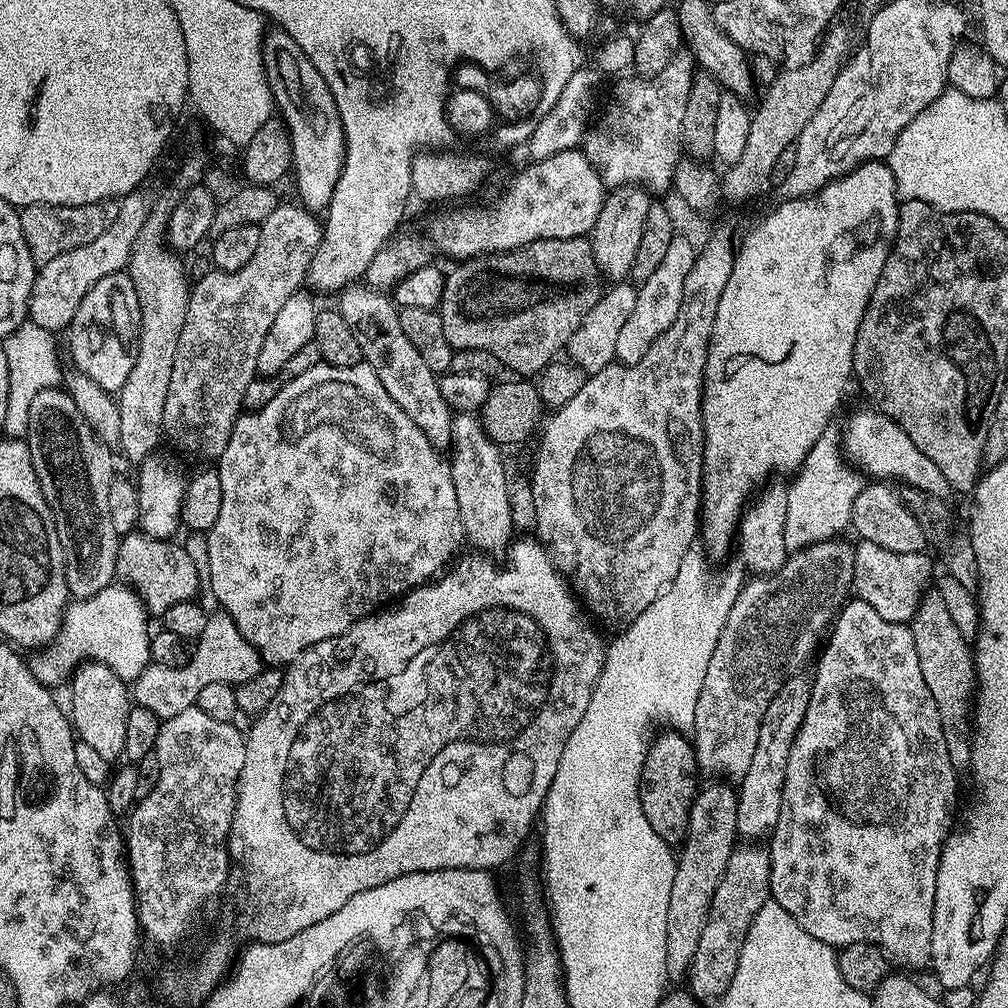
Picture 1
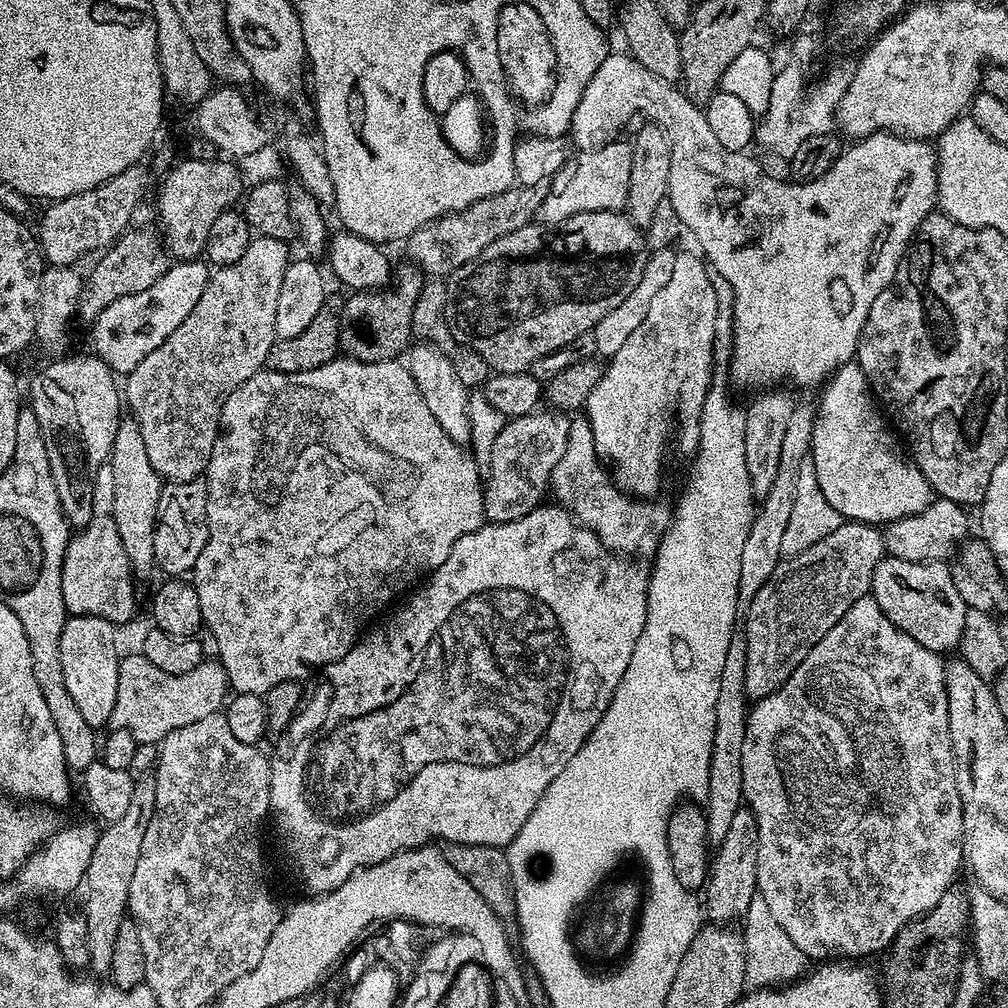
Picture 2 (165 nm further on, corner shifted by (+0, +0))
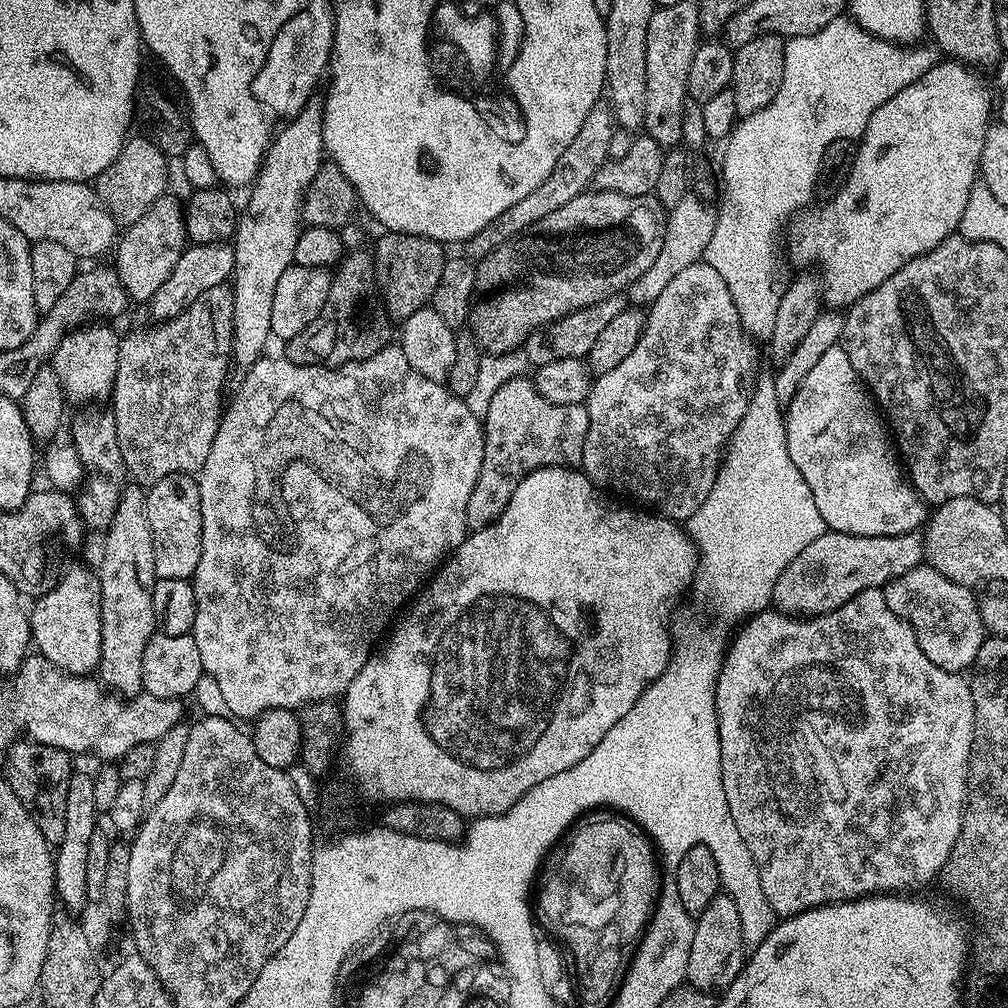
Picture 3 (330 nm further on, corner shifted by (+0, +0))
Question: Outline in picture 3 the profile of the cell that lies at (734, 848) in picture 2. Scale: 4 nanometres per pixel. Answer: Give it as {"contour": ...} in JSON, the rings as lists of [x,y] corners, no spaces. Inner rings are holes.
{"contour":[[[727,894],[714,897],[710,906],[706,906],[706,910],[695,917],[695,921],[694,942],[690,942],[687,983],[699,992],[709,994],[715,993],[715,988],[729,988],[734,978],[738,978],[738,974],[744,969],[746,959],[742,918],[738,914],[736,899]]]}

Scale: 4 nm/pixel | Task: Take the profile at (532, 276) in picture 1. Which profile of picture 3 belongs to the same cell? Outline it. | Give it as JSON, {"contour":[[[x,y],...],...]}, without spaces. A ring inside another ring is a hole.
{"contour":[[[589,190],[574,198],[574,202],[566,202],[566,206],[554,210],[554,214],[546,214],[527,234],[502,242],[502,246],[476,264],[472,308],[468,311],[468,324],[476,343],[488,354],[512,352],[524,345],[531,332],[550,321],[623,293],[658,258],[665,219],[665,209],[655,195],[627,196]]]}

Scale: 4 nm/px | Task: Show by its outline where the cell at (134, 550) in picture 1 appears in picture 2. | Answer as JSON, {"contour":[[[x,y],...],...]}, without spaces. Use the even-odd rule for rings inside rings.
{"contour":[[[93,515],[92,521],[69,539],[68,549],[64,555],[64,561],[62,562],[62,598],[66,602],[66,610],[74,616],[101,616],[110,621],[112,625],[121,626],[120,624],[126,623],[136,612],[136,588],[132,585],[132,579],[134,579],[134,573],[126,558],[126,550],[122,550],[122,538],[118,538],[118,526],[114,526],[111,516]]]}

